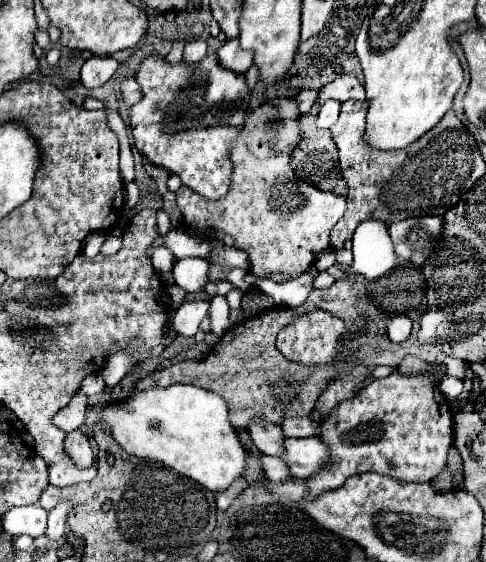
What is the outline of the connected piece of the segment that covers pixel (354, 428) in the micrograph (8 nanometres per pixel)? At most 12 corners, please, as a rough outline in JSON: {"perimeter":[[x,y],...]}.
{"perimeter":[[393,372],[321,422],[333,466],[275,484],[293,504],[349,476],[429,482],[453,444],[431,376]]}

